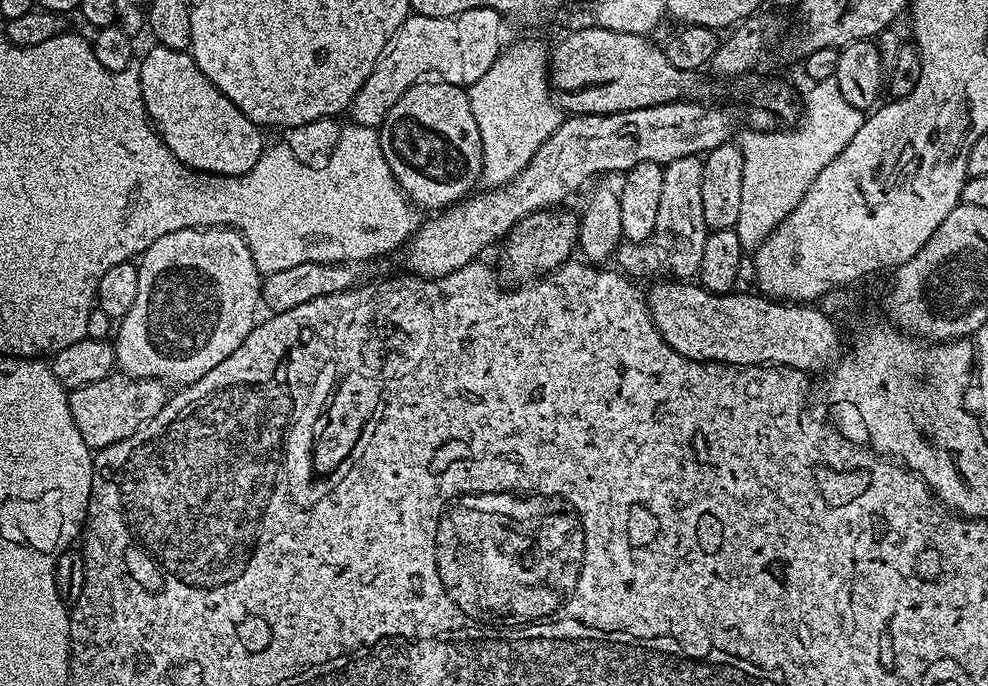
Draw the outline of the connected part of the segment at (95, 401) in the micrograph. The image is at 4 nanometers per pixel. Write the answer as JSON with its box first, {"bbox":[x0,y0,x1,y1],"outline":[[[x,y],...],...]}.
{"bbox":[68,374,169,450],"outline":[[[113,374],[102,382],[90,382],[90,386],[68,392],[74,426],[78,426],[82,442],[86,442],[86,446],[93,450],[130,438],[130,434],[137,432],[143,424],[150,422],[150,418],[154,418],[154,414],[158,414],[158,410],[162,410],[168,399],[169,389],[161,381],[134,380],[123,374]]]}

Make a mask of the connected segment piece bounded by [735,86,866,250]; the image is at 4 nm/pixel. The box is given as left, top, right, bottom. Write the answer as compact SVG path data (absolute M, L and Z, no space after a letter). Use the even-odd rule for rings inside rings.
M812 86L808 96L816 100L816 116L810 117L809 120L801 119L798 126L779 132L744 130L744 133L738 136L742 150L742 210L738 214L735 229L746 250L755 250L788 217L790 210L802 200L814 178L818 178L822 169L830 166L830 162L834 162L834 158L842 154L842 150L852 141L854 134L858 134L858 130L865 122L865 113L859 108L850 106L850 102L842 98L842 90L834 86Z

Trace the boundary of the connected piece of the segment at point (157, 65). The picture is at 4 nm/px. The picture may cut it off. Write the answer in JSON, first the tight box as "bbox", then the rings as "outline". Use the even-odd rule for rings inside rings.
{"bbox":[139,46,266,178],"outline":[[[152,46],[144,60],[139,61],[139,66],[148,118],[164,139],[164,145],[185,168],[227,178],[244,176],[254,167],[266,147],[261,125],[246,118],[246,114],[242,114],[242,110],[198,70],[191,51]]]}

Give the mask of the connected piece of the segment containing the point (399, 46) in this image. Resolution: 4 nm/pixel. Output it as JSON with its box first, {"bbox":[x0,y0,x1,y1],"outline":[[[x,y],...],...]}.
{"bbox":[351,8,514,129],"outline":[[[475,8],[459,12],[456,16],[409,14],[384,47],[378,62],[374,62],[374,70],[370,70],[370,78],[362,82],[362,90],[358,90],[352,99],[351,123],[379,129],[394,102],[398,102],[406,90],[421,83],[422,78],[435,78],[462,89],[478,82],[501,52],[513,43],[514,35],[507,23],[509,21],[502,13],[493,8]]]}

